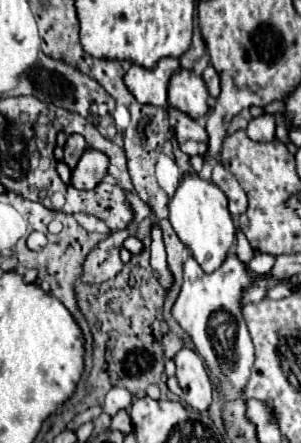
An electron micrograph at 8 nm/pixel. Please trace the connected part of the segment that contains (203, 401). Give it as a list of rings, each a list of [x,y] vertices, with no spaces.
[[[181,348],[173,360],[177,364],[177,372],[167,382],[169,390],[177,394],[189,408],[205,412],[211,404],[213,388],[201,356],[191,348]]]

